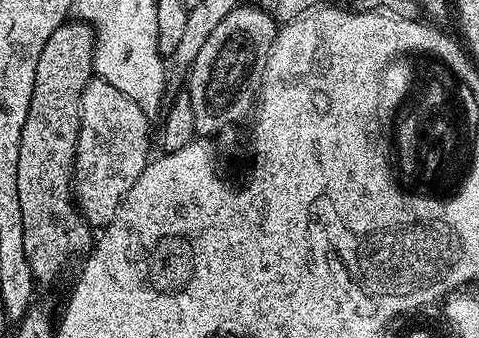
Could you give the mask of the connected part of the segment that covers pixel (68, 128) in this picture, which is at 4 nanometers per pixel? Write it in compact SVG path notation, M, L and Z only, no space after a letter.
M65 22L49 34L49 42L41 50L41 58L37 58L37 74L33 78L33 94L29 102L29 114L25 114L25 126L21 126L21 148L17 150L17 199L21 202L21 226L25 226L25 258L31 267L31 273L35 276L40 285L51 284L58 278L63 267L70 262L74 256L82 257L84 253L92 247L93 229L83 216L73 199L73 159L75 156L75 146L78 143L79 136L79 99L85 86L93 78L93 69L91 66L91 54L95 48L95 34L90 24L82 22Z

